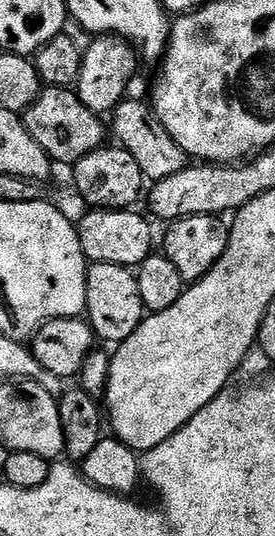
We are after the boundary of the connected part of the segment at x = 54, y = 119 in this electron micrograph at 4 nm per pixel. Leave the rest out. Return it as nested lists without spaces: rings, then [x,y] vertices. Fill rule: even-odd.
[[[48,86],[45,87],[38,99],[22,114],[24,128],[31,135],[33,140],[43,148],[49,157],[60,165],[75,163],[82,159],[86,154],[94,151],[103,145],[104,132],[106,136],[106,128],[104,128],[99,120],[101,120],[94,112],[90,111],[86,105],[81,102],[80,97],[76,95],[73,89],[64,86]]]

